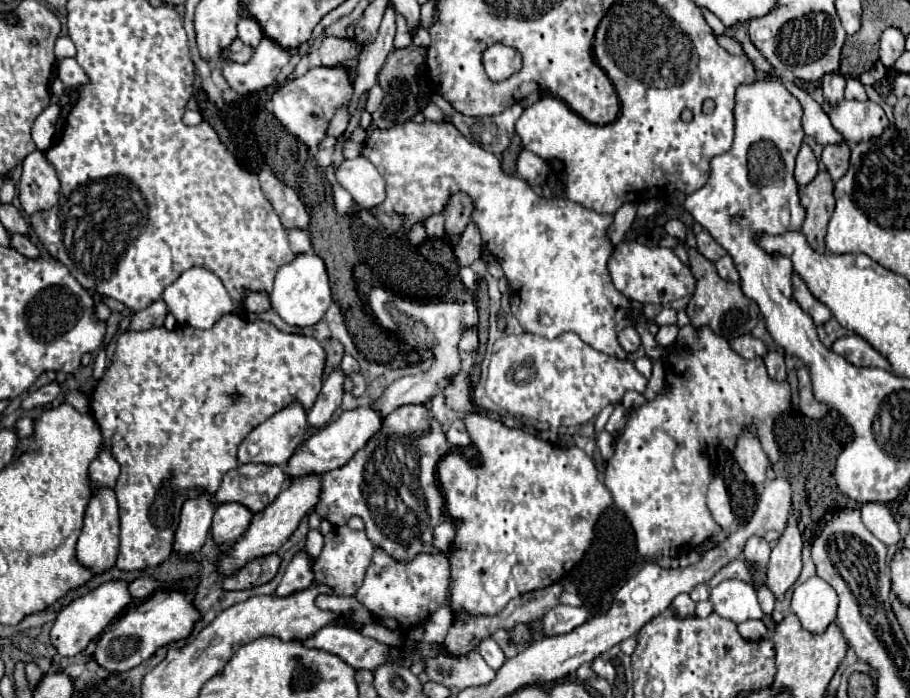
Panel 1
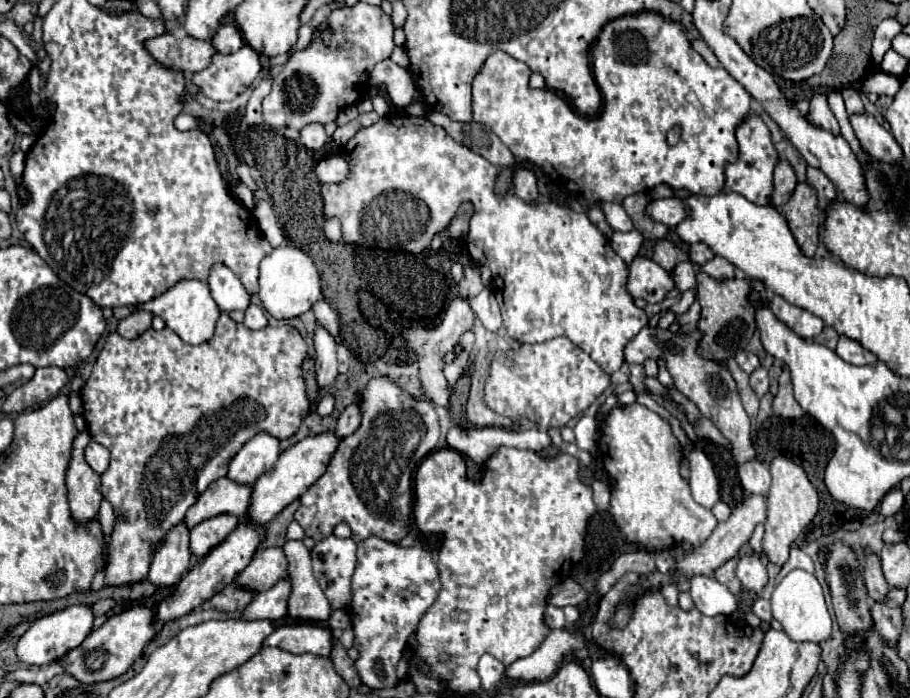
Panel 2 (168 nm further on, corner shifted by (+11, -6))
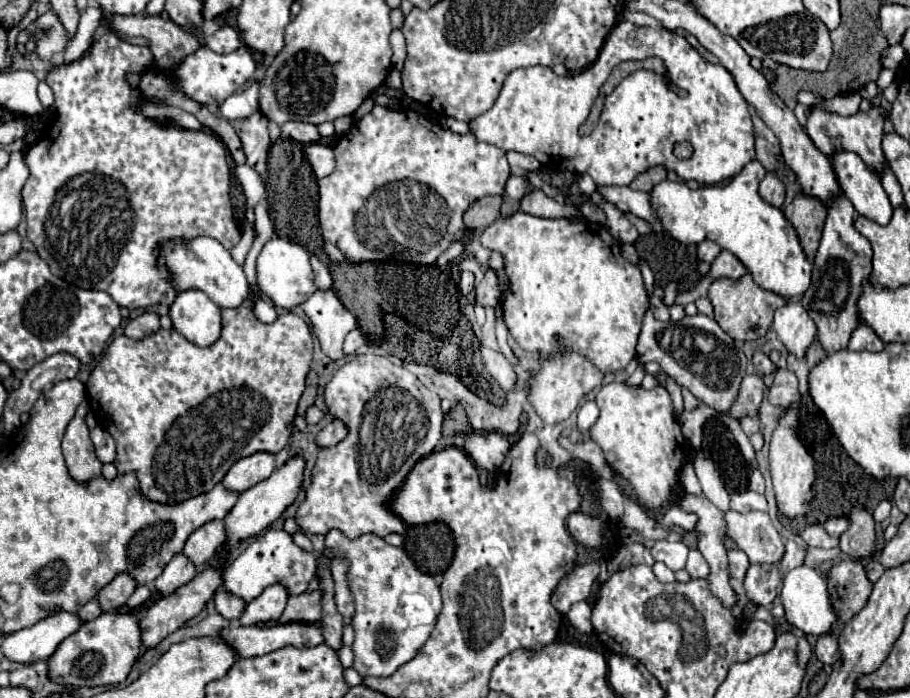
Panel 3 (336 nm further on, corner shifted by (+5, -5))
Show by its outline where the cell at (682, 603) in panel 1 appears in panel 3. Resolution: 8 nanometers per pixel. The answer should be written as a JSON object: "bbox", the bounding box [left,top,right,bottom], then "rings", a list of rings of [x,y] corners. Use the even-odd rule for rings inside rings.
{"bbox":[653,562,675,582],"rings":[[[655,562],[655,564],[653,564],[653,572],[655,572],[655,576],[657,576],[661,582],[673,582],[673,580],[675,580],[673,570],[669,570],[663,562]]]}

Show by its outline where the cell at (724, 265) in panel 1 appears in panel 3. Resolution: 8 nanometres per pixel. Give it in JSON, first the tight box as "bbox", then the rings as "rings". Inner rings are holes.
{"bbox":[709,250,747,280],"rings":[[[723,250],[719,258],[715,258],[715,262],[711,264],[711,272],[709,272],[711,278],[733,278],[733,280],[741,278],[743,274],[747,274],[745,264],[727,250]]]}

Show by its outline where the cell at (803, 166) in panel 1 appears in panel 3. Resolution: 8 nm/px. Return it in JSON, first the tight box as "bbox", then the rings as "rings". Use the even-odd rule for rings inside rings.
{"bbox":[759,174,785,208],"rings":[[[765,174],[765,178],[759,184],[759,196],[767,204],[781,208],[783,200],[785,200],[785,184],[775,174]]]}

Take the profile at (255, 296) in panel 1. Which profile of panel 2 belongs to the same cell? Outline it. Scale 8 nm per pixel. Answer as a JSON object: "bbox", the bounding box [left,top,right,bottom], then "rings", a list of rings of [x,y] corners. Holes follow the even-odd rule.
{"bbox":[207,265,251,313],"rings":[[[225,265],[213,267],[207,283],[209,283],[211,295],[221,311],[227,311],[227,313],[245,311],[249,307],[249,303],[251,303],[249,293],[245,291],[245,287],[237,279],[237,275],[233,271],[229,271],[229,267],[225,267]]]}

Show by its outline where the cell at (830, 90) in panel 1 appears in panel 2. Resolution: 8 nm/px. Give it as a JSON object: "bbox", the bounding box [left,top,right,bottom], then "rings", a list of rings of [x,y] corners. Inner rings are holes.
{"bbox":[807,93,839,135],"rings":[[[817,93],[813,99],[811,99],[811,107],[809,107],[809,113],[807,113],[807,119],[821,127],[821,129],[827,129],[831,131],[833,135],[839,135],[839,125],[837,125],[837,119],[833,115],[833,111],[829,109],[829,103],[827,103],[827,95],[825,93]]]}

